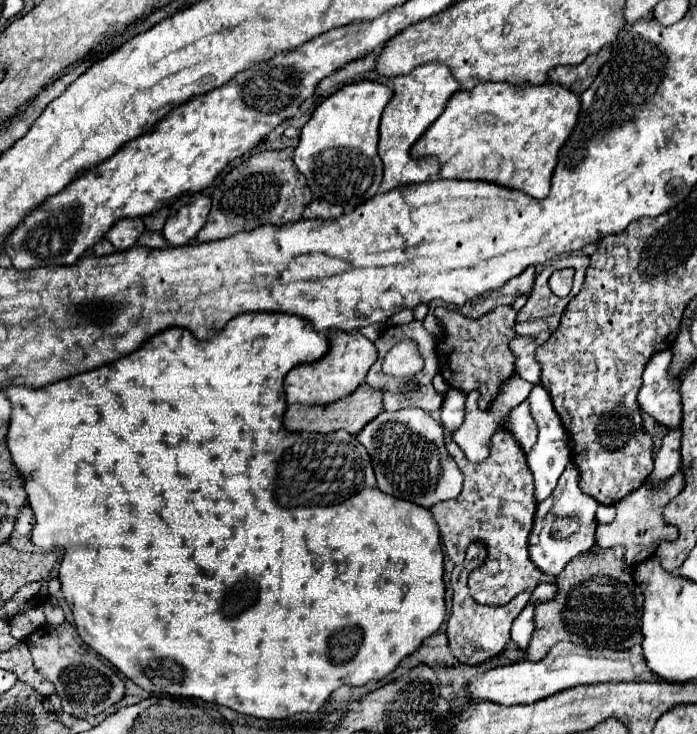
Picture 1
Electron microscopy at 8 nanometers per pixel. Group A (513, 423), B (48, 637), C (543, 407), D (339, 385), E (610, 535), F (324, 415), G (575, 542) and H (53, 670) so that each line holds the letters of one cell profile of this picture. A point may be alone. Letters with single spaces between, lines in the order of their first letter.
A
B H
C
D
E
F
G

